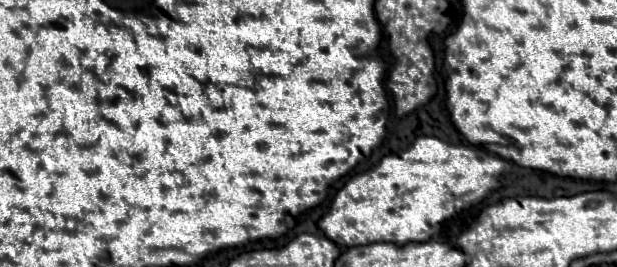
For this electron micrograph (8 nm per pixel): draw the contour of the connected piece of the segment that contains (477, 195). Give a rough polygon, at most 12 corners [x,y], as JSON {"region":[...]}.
{"region":[[419,136],[349,178],[317,228],[341,248],[429,242],[509,162]]}

